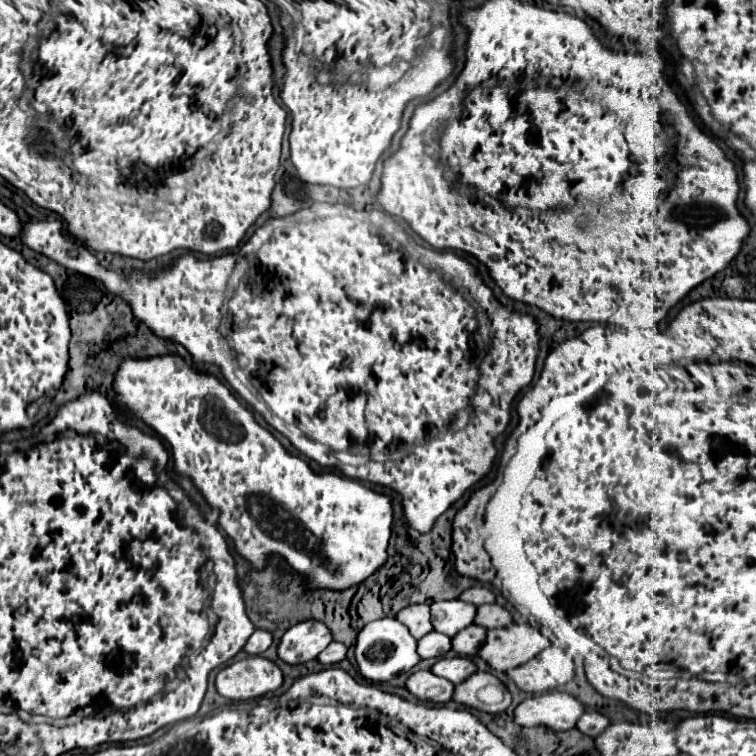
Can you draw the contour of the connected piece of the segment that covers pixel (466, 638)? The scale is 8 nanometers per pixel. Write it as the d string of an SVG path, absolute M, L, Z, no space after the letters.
M472 624L464 632L458 632L452 638L452 650L462 656L466 656L466 654L474 656L484 646L486 634L488 634L488 628L480 628L478 624Z

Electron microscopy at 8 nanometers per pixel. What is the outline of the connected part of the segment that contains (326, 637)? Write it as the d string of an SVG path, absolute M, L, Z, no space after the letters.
M304 620L292 626L280 640L278 656L288 664L304 664L316 658L332 642L330 628L320 620Z

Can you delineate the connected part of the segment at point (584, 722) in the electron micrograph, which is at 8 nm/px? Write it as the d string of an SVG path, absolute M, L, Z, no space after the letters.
M586 712L578 722L576 722L576 728L586 734L586 736L598 736L600 732L604 732L604 728L608 728L610 724L610 718L600 714L600 712Z

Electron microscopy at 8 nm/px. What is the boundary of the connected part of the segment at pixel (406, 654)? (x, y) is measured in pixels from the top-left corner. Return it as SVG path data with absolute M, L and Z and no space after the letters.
M380 618L380 620L368 622L358 632L356 662L358 662L360 672L364 674L364 678L368 678L372 682L388 682L396 674L408 672L408 670L412 670L420 662L418 640L396 618Z

